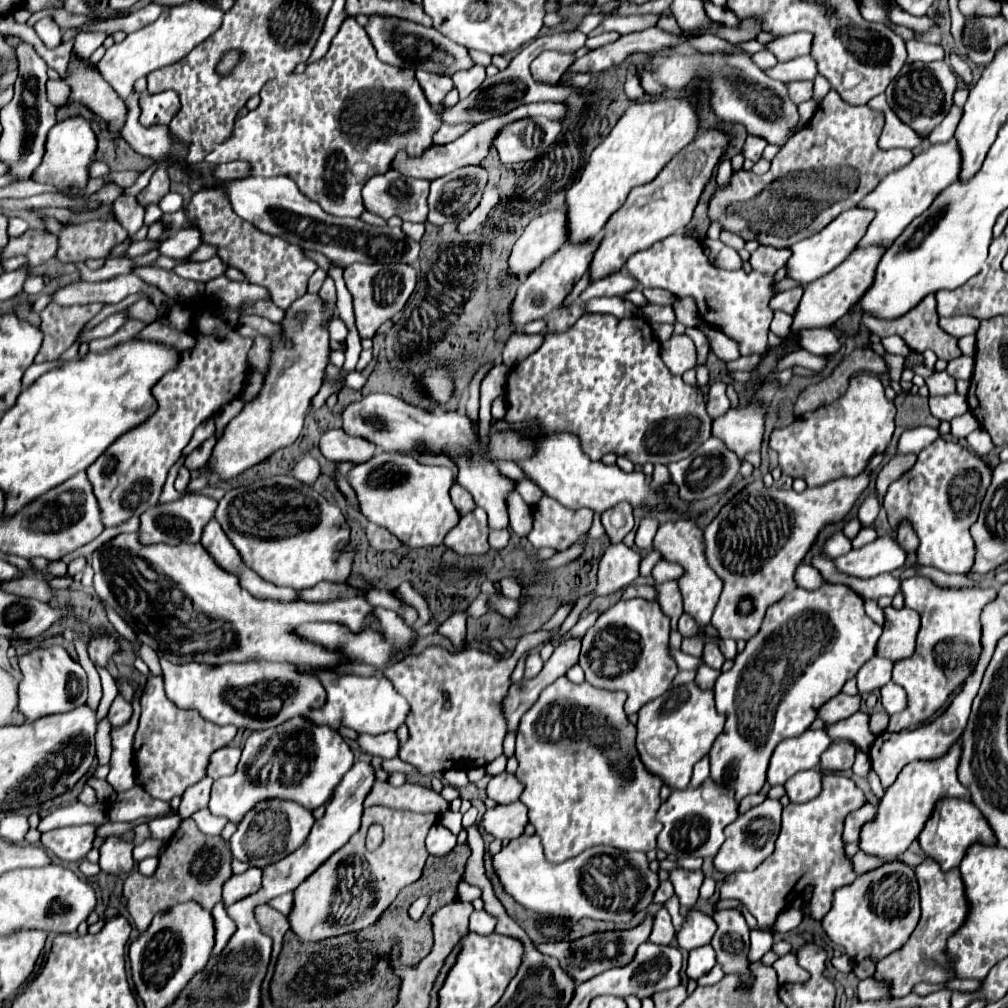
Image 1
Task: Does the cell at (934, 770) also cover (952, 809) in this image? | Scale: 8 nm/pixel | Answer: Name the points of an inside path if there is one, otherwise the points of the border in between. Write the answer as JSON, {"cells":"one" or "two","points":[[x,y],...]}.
{"cells":"two","points":[[918,839],[918,836],[925,828],[926,822],[932,817],[939,801],[950,798],[971,801]]}

